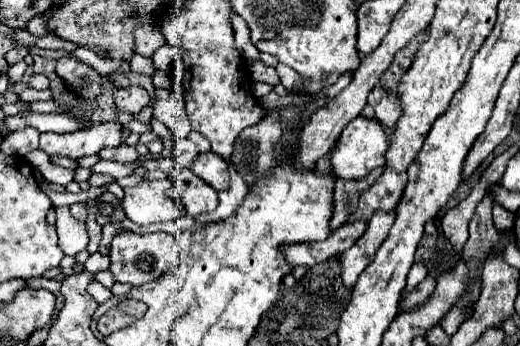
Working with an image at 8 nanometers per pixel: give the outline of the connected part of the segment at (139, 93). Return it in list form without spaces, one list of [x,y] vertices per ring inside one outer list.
[[[114,87],[114,103],[120,111],[124,113],[140,113],[148,103],[150,103],[150,95],[144,87]]]

